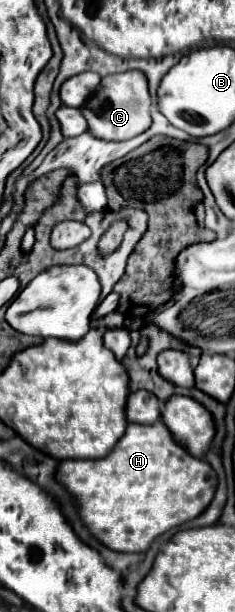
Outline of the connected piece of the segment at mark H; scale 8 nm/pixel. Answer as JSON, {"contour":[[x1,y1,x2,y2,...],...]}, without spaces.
{"contour":[[129,423,125,435,119,439,119,443,107,457,93,461,89,459,59,461,55,479,73,495,79,507,79,517,83,525,89,529,89,533,105,547,123,553,147,551,157,535,199,515,207,507,207,503,211,503,217,483,209,463,205,463,203,459,195,459,185,449,181,449,173,441,171,433,165,429,163,423,155,425]]}

